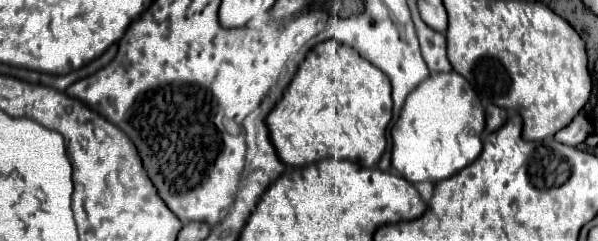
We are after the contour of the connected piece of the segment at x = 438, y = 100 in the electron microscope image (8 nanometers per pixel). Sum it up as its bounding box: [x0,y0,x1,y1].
[391,73,485,183]

